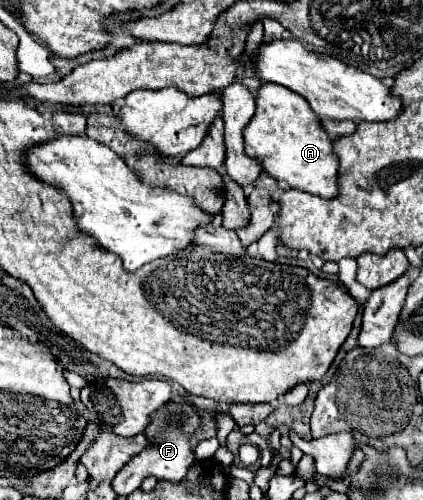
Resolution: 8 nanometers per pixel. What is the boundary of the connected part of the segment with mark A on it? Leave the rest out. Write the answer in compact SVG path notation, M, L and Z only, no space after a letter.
M263 83L257 89L257 97L255 97L255 115L249 121L249 125L245 127L245 153L251 159L257 159L263 167L263 171L267 175L271 175L273 179L281 179L287 181L289 187L311 193L311 195L319 195L323 199L331 199L337 195L337 167L339 161L331 149L331 139L329 135L321 129L321 121L317 119L317 115L311 111L309 103L305 103L305 99L281 85L275 83Z

